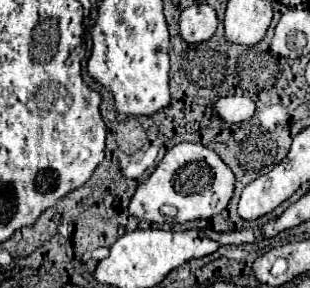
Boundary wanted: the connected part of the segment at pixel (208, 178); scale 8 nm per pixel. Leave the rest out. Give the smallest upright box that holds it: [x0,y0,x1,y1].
[128,144,234,224]

